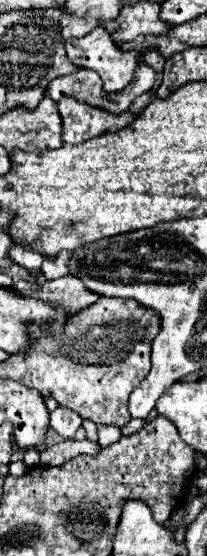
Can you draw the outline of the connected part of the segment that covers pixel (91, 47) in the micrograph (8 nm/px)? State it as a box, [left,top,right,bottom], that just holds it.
[64,27,142,93]

